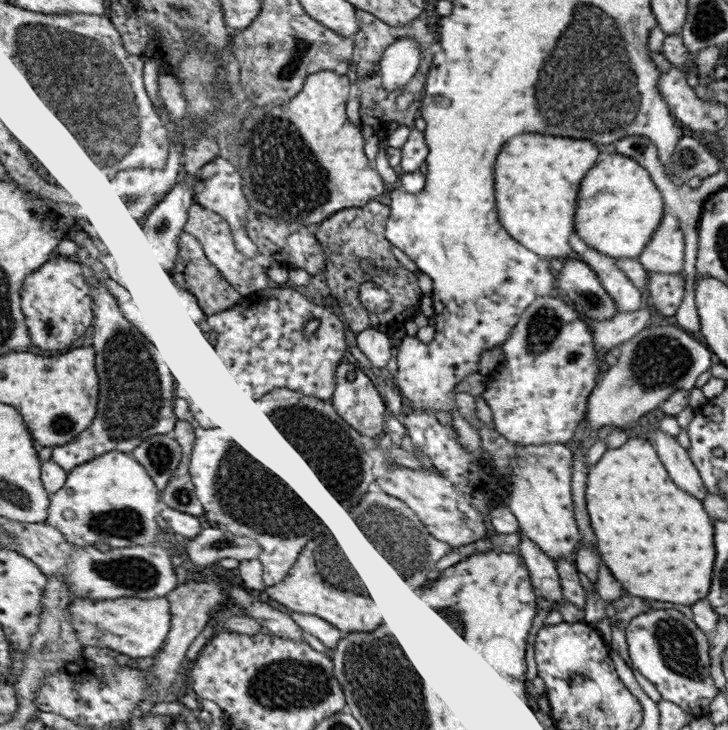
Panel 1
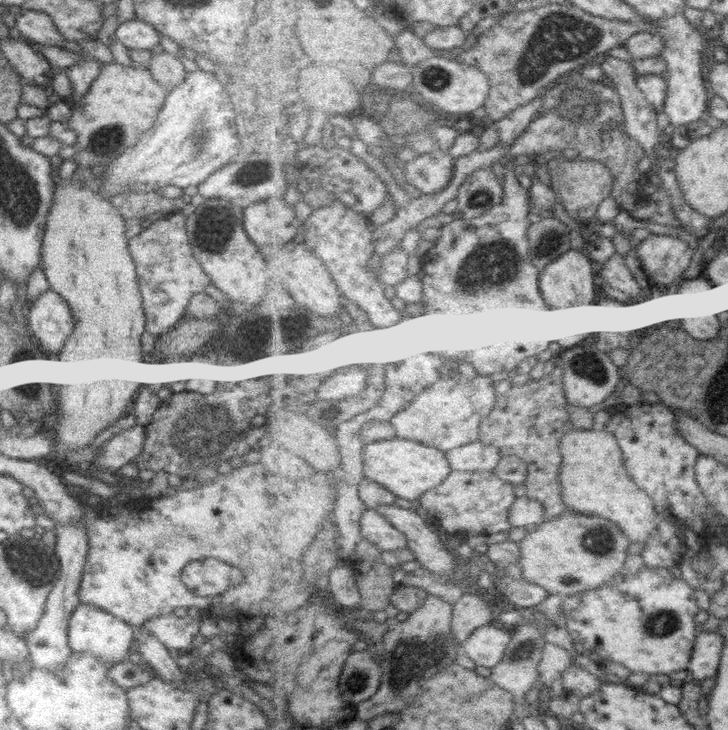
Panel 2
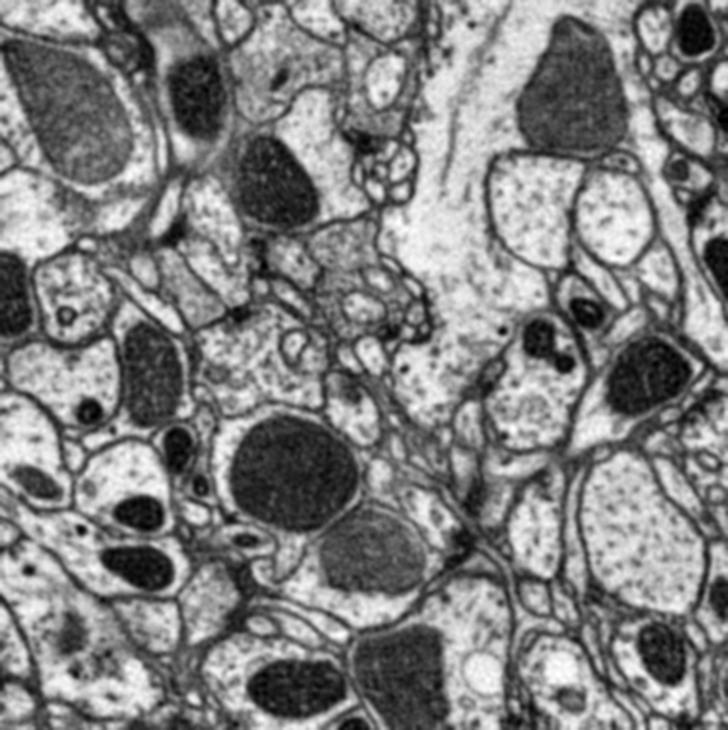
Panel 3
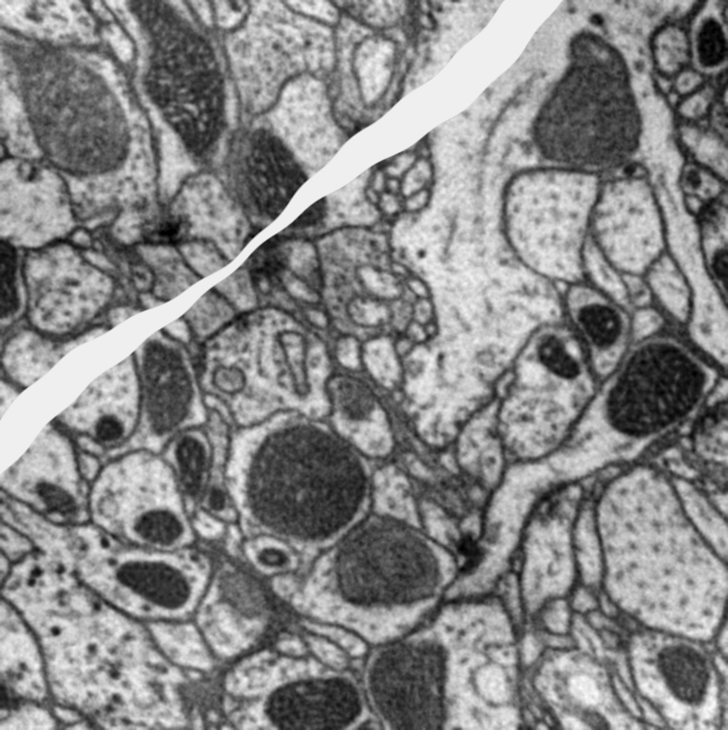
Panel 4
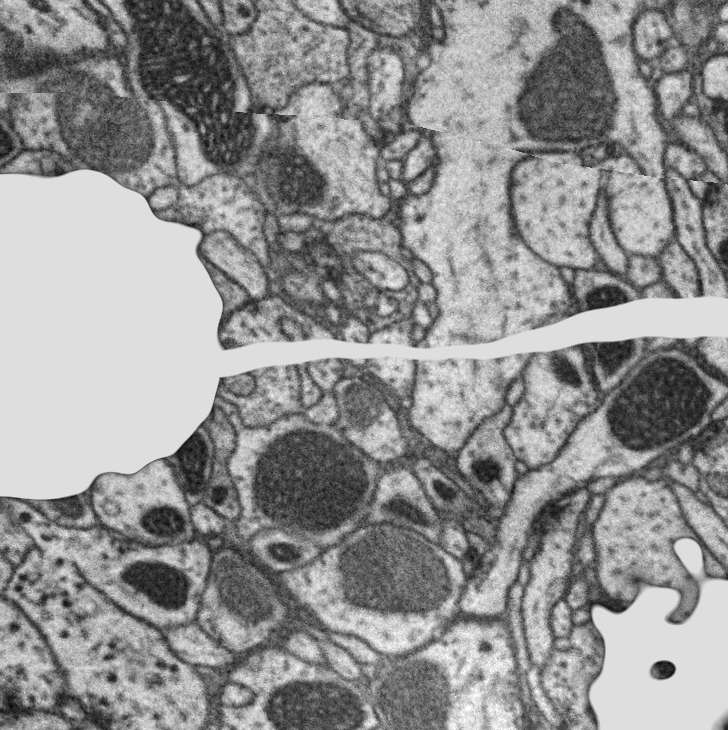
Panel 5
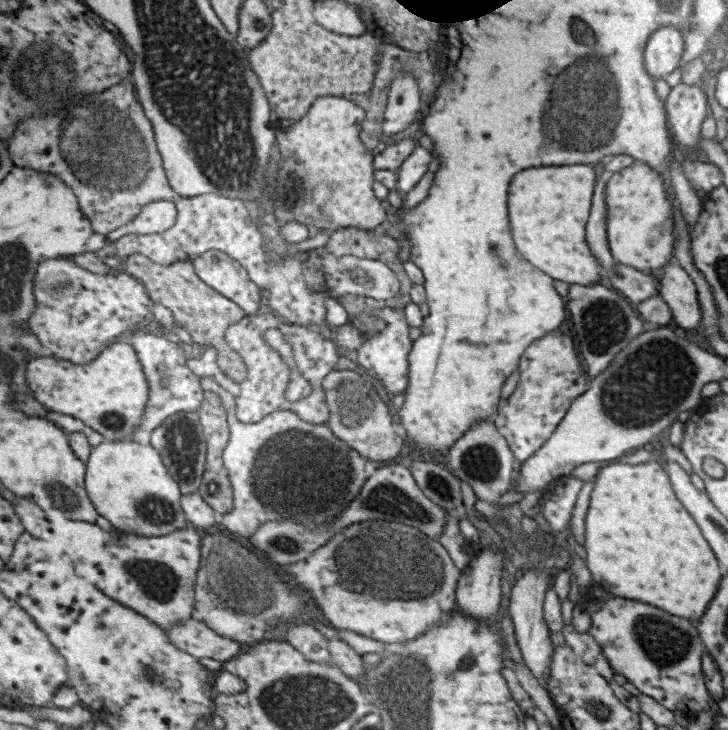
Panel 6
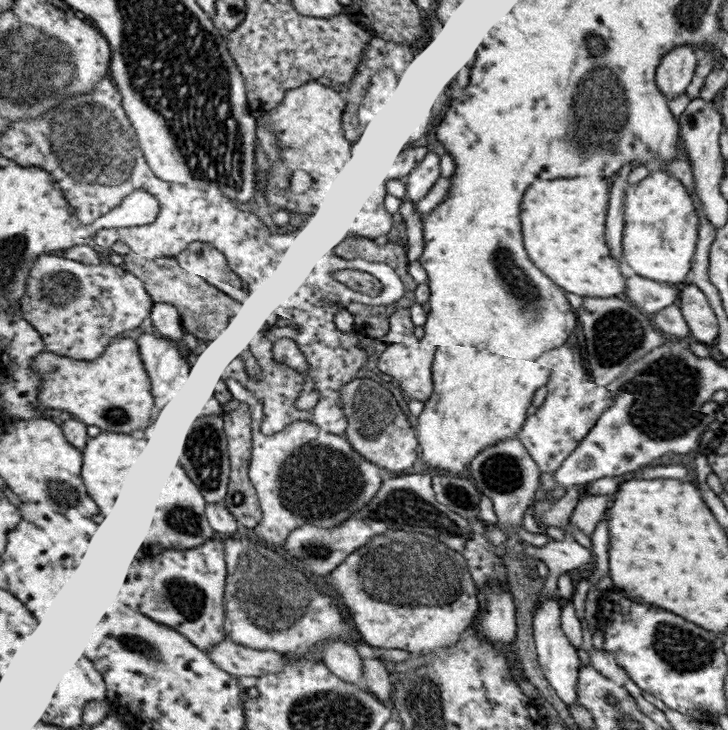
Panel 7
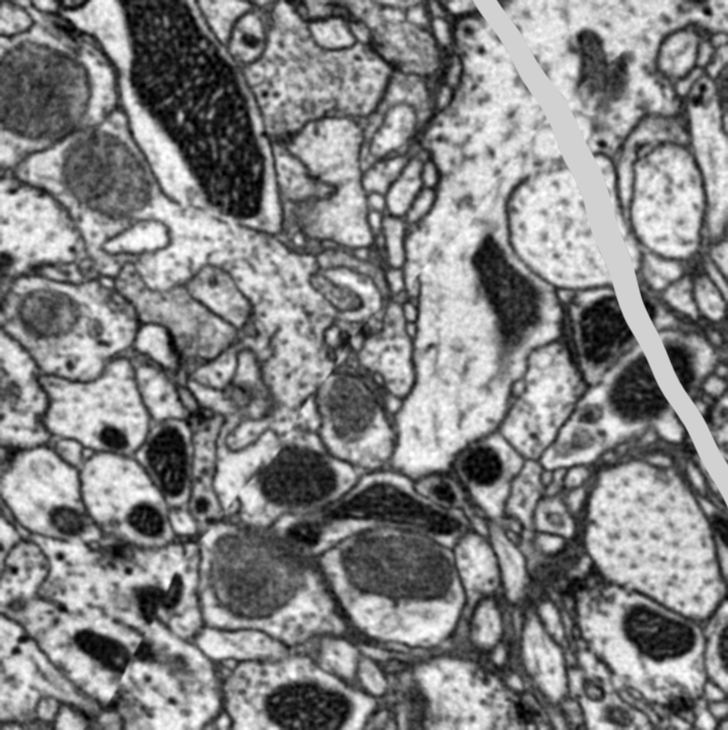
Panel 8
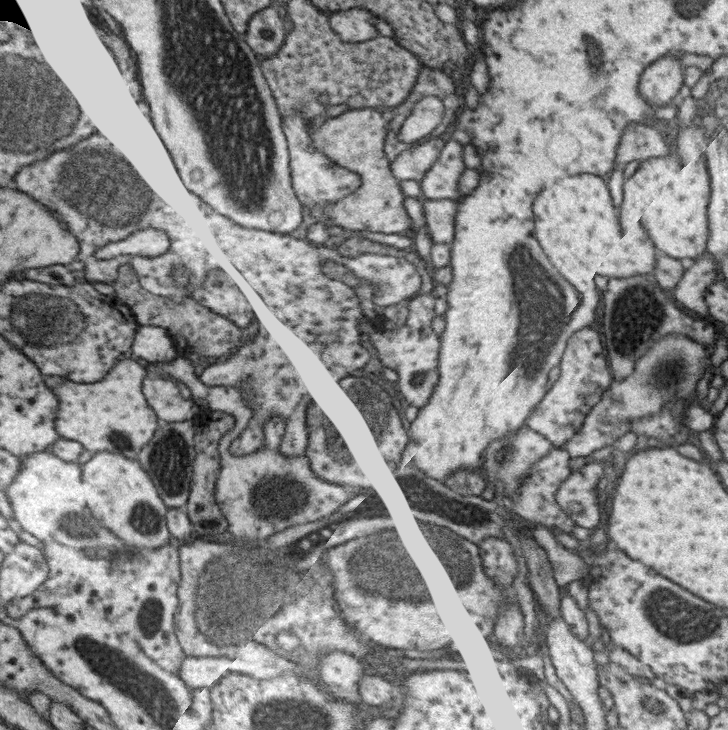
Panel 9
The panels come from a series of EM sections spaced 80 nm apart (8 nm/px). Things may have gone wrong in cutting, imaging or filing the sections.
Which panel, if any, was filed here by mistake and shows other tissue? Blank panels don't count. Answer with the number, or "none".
2

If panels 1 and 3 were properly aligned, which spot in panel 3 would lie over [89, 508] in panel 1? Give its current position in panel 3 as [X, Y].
[106, 495]

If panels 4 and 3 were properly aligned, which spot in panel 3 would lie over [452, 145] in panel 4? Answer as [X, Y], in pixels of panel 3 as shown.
[439, 131]

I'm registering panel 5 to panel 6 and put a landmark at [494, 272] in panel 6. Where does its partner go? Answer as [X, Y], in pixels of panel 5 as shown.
[504, 266]

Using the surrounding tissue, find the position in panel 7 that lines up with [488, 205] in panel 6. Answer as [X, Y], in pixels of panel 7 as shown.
[494, 212]

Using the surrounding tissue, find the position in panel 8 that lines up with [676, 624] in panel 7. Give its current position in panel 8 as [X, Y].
[651, 611]

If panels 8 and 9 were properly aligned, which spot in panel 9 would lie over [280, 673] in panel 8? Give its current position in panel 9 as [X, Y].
[264, 682]

